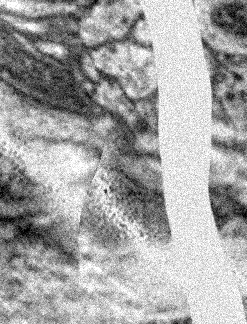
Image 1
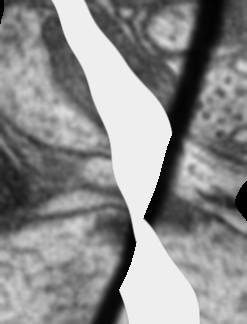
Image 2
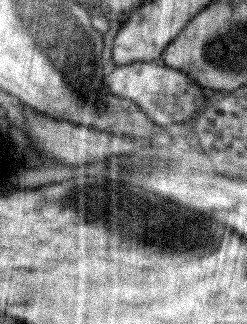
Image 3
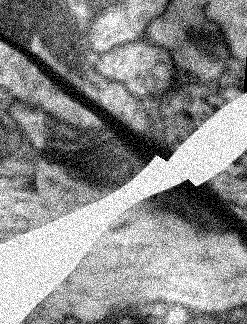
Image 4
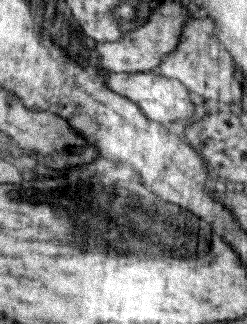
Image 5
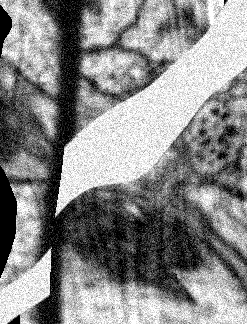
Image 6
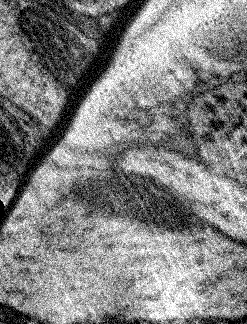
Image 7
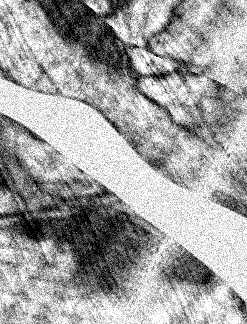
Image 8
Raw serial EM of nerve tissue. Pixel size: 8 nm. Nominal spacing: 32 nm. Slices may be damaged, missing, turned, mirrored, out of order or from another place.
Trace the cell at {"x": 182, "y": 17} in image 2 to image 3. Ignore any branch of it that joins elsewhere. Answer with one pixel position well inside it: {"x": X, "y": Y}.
{"x": 179, "y": 0}

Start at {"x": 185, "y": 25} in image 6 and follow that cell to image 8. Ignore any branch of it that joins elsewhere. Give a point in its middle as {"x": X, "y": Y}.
{"x": 200, "y": 31}

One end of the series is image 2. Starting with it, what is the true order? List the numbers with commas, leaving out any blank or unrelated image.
2, 7, 3, 1, 4, 6, 8, 5

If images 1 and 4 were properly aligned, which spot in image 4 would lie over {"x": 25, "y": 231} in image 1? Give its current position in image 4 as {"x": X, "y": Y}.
{"x": 49, "y": 153}

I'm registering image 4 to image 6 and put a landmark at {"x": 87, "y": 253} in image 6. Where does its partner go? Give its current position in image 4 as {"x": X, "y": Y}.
{"x": 96, "y": 186}

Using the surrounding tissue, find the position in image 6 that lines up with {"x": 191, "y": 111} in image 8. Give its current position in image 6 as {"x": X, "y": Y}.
{"x": 119, "y": 80}

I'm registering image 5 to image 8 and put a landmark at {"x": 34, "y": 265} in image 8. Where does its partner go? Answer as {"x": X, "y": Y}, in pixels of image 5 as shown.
{"x": 33, "y": 229}

